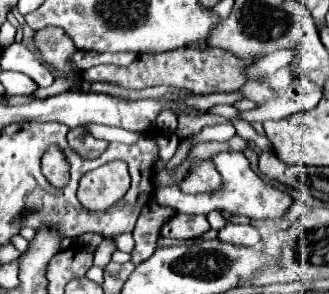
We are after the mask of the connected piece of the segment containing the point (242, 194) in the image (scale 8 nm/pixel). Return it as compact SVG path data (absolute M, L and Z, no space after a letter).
M219 152L213 156L213 162L217 166L217 172L221 174L221 188L215 192L205 192L205 194L195 194L195 196L185 196L177 186L165 186L165 188L155 188L153 200L165 206L171 206L179 212L185 214L209 214L211 210L225 210L229 214L241 214L249 216L251 220L273 220L285 214L285 210L293 204L293 198L267 182L263 182L249 166L249 160L245 158L243 152Z

